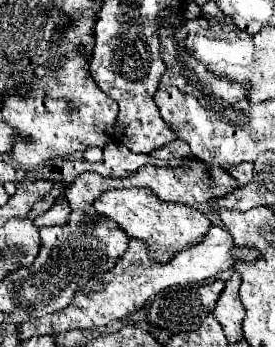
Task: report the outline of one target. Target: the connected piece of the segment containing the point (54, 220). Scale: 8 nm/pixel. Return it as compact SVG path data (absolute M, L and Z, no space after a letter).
M67 200L57 202L47 214L49 216L39 216L37 218L37 226L57 226L57 224L65 224L65 218L69 218L69 204L67 204Z

